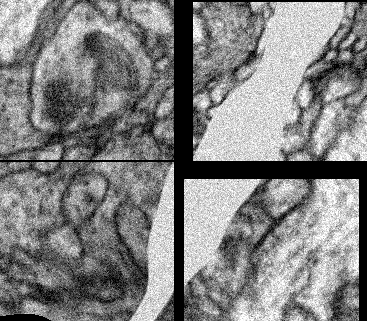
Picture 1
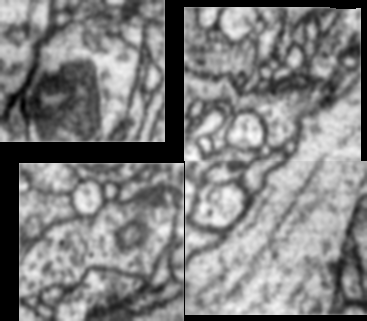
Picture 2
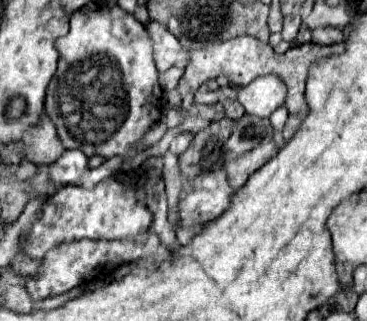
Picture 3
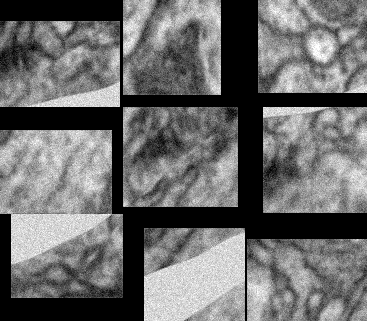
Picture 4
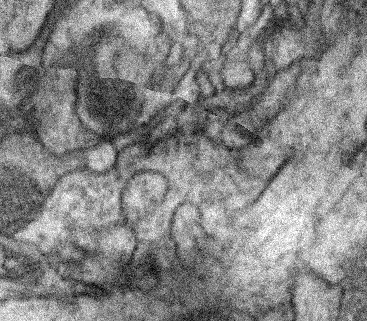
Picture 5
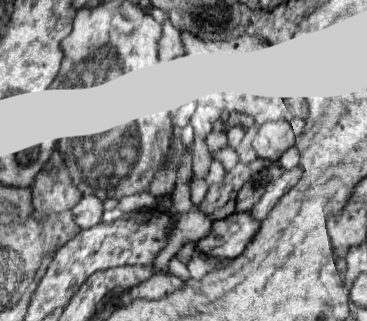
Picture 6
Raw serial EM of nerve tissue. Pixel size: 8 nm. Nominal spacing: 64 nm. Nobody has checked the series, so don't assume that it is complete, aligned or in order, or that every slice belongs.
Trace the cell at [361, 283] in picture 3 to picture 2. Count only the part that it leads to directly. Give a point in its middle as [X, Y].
[350, 280]

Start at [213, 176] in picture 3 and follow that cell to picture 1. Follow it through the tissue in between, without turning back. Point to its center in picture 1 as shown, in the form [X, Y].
[285, 190]

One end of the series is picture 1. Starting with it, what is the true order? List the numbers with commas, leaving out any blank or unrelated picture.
1, 5, 4, 2, 6, 3

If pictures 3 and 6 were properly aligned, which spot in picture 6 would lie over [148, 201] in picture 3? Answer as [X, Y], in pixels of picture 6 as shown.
[159, 235]

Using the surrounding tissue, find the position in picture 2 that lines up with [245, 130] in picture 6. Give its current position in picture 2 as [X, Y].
[218, 123]

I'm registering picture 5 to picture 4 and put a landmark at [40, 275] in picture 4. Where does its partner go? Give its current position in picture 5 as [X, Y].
[50, 253]

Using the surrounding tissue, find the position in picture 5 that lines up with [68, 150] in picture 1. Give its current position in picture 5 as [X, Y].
[122, 150]

